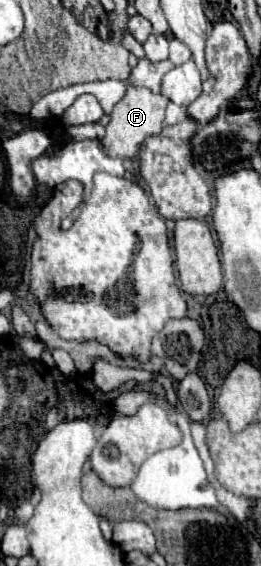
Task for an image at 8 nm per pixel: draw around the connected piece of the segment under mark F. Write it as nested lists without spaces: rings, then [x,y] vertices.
[[[127,88],[123,100],[111,110],[111,122],[107,124],[107,134],[101,140],[103,150],[107,156],[113,158],[135,158],[139,152],[139,144],[161,132],[163,128],[163,120],[165,120],[165,104],[159,104],[159,100],[169,102],[165,96],[161,94],[153,94],[147,88]]]

